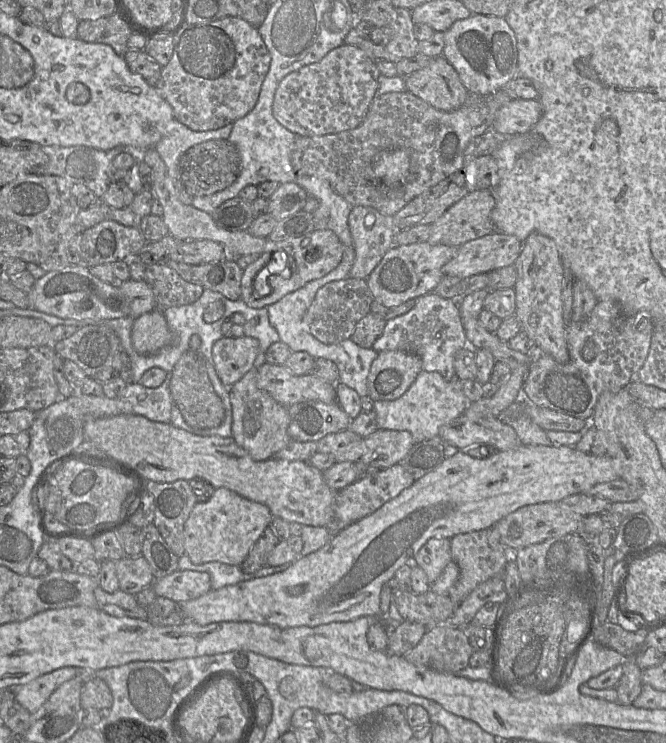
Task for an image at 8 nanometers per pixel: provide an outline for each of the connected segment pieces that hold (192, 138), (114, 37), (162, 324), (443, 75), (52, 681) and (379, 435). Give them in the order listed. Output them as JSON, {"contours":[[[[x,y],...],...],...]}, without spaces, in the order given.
{"contours":[[[[177,119],[172,120],[167,125],[166,133],[163,135],[163,137],[160,139],[160,141],[155,145],[155,149],[160,155],[161,159],[166,165],[168,174],[170,178],[173,179],[176,178],[176,167],[178,166],[180,157],[192,146],[205,142],[207,139],[216,139],[216,138],[207,138],[211,137],[211,133],[209,131],[193,131],[186,125],[179,122]]],[[[110,15],[97,20],[79,21],[77,38],[89,43],[107,44],[120,55],[128,49],[128,40],[132,35],[127,25],[116,15]]],[[[154,309],[134,319],[131,341],[135,351],[141,355],[153,355],[173,341],[162,311]]],[[[444,58],[431,60],[428,66],[405,77],[407,91],[441,111],[454,111],[466,103],[470,93],[464,87],[454,67]]],[[[75,667],[59,668],[10,690],[13,691],[15,699],[32,714],[60,685],[80,674],[79,670]]],[[[379,429],[364,438],[364,453],[359,461],[386,469],[399,464],[413,444],[413,436],[408,431]]]]}

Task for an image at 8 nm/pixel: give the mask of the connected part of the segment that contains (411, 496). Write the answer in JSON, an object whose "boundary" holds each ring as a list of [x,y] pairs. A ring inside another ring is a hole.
{"boundary":[[[525,445],[493,455],[473,458],[457,447],[449,446],[449,456],[435,470],[404,489],[374,513],[352,523],[335,535],[319,550],[297,559],[284,571],[211,589],[206,594],[180,604],[185,619],[205,626],[217,622],[255,622],[281,629],[316,627],[332,622],[348,622],[360,617],[381,617],[380,593],[386,582],[405,564],[411,564],[414,555],[431,538],[450,539],[458,534],[491,528],[517,509],[538,503],[559,502],[564,498],[585,493],[593,486],[619,479],[616,464],[608,456],[594,456],[561,445]],[[303,586],[303,592],[291,595],[289,587]]]}

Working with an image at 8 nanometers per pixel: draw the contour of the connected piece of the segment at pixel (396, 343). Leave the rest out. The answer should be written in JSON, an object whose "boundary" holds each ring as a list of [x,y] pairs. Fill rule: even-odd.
{"boundary":[[[430,292],[417,298],[415,306],[407,313],[386,321],[382,335],[372,349],[382,351],[401,350],[417,354],[422,359],[422,370],[439,372],[447,381],[456,377],[455,355],[468,346],[457,301]]]}

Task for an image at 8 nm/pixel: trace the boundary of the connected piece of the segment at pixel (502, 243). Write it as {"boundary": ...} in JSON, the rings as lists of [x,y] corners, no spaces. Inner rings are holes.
{"boundary":[[[494,231],[455,249],[453,257],[442,268],[443,275],[466,279],[514,265],[521,247],[522,242],[515,236]]]}

